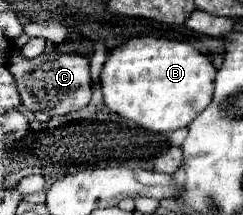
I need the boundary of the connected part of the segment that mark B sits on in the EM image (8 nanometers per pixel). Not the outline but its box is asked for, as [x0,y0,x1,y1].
[99,36,215,132]

